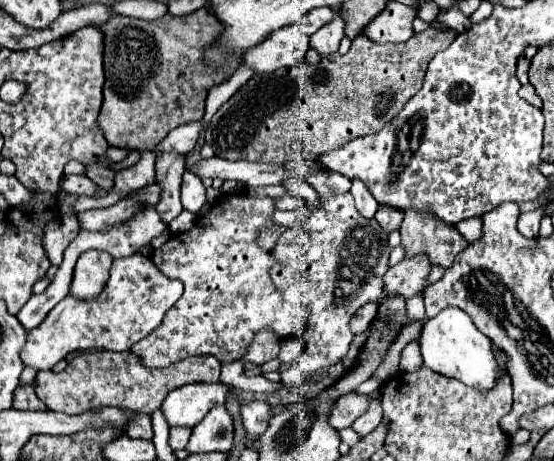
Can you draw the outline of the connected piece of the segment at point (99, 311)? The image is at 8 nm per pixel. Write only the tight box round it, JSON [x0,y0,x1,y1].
[23,254,183,370]

